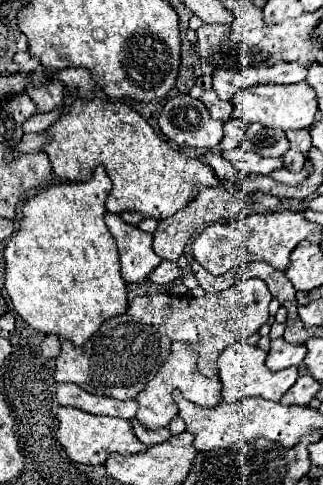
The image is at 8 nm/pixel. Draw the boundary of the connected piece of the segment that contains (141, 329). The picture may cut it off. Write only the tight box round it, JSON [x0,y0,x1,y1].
[54,277,272,401]

